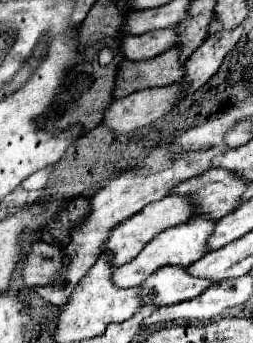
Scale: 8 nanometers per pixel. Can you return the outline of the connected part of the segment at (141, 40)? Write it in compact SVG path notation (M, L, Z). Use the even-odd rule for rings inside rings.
M159 29L159 31L149 31L143 35L127 35L119 43L119 51L123 59L129 61L145 61L153 59L155 55L175 47L177 41L177 29Z

